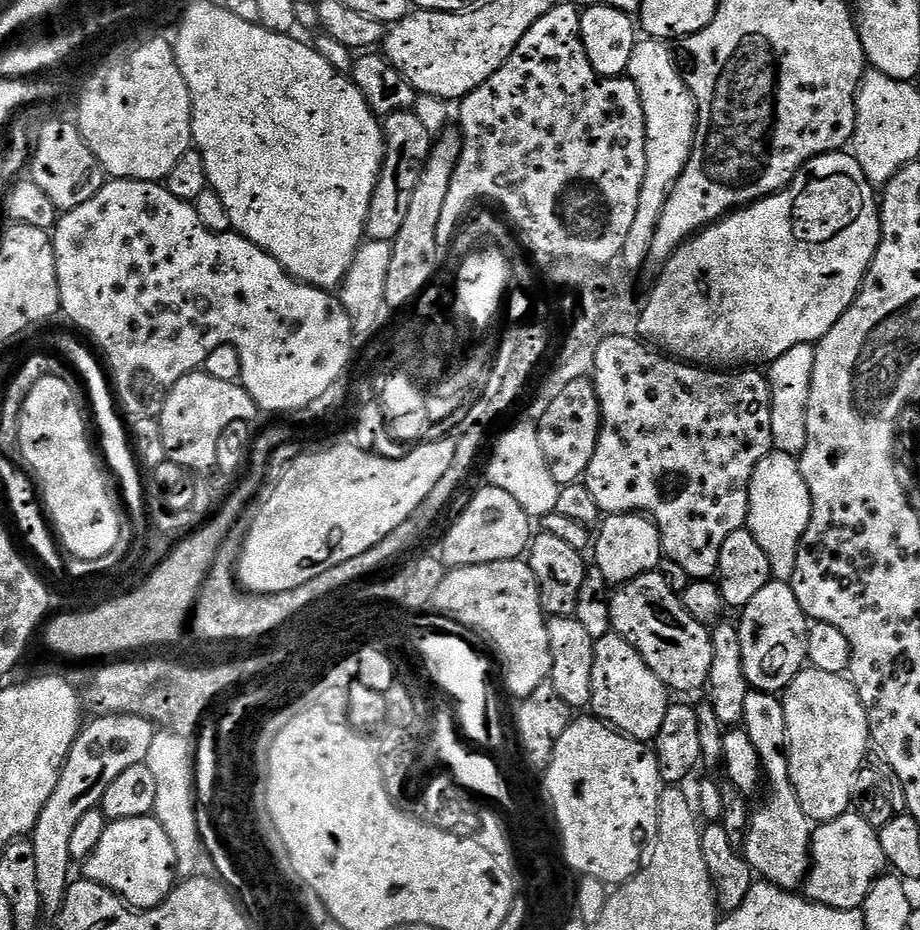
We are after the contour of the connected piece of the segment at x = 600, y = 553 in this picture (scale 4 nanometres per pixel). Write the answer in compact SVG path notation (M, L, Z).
M618 512L608 514L599 521L598 529L594 536L594 553L596 552L596 560L594 566L598 570L602 570L602 578L606 578L609 586L619 586L630 582L634 578L638 578L647 572L654 572L659 569L660 562L664 556L664 547L660 541L660 531L658 526L648 516L638 512Z

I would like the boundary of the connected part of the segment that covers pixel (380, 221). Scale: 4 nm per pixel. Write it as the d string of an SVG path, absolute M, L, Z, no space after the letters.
M415 110L395 112L383 117L384 129L384 165L378 178L378 186L374 190L374 198L370 202L370 214L364 227L368 240L396 239L398 230L402 230L402 221L406 219L406 209L410 207L410 197L414 195L414 186L418 186L418 178L428 161L432 149L434 133L426 126L422 118L418 118Z

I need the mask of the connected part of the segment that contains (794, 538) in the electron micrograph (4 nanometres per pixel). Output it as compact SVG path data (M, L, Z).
M768 452L766 458L758 462L752 475L746 527L754 534L754 538L758 538L758 546L762 546L766 558L770 558L773 580L791 581L794 562L798 558L798 546L802 542L802 534L806 534L811 513L812 499L802 478L799 459L785 452Z

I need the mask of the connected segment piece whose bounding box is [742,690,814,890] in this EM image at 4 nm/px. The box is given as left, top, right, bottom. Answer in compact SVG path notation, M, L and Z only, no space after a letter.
M749 690L746 694L742 726L750 734L750 742L754 742L754 747L758 749L764 767L766 788L772 791L768 801L751 813L748 836L742 845L742 855L761 881L779 888L799 889L807 880L808 869L812 863L814 824L802 810L802 802L798 802L798 794L790 778L788 731L783 699L771 692Z

